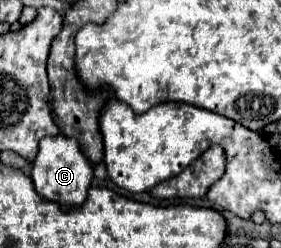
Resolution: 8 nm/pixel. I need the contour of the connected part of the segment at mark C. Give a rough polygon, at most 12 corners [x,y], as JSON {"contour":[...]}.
{"contour":[[44,137],[30,177],[42,197],[80,207],[92,165],[78,143]]}

